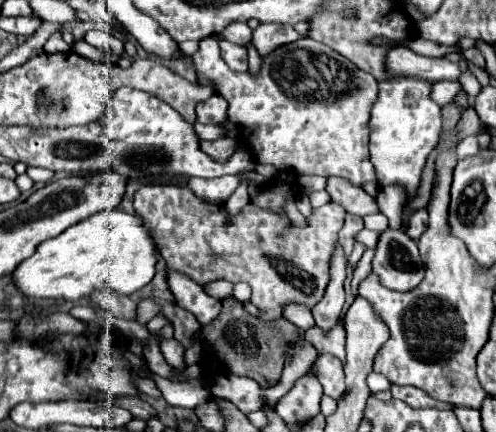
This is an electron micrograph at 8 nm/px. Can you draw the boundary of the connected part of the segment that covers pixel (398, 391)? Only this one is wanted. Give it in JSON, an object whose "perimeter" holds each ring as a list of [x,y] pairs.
{"perimeter":[[[391,386],[391,394],[393,394],[393,398],[399,398],[399,400],[407,402],[407,404],[413,406],[413,408],[441,408],[441,410],[455,410],[453,404],[433,400],[433,398],[427,396],[423,390],[413,388],[413,386]]]}

